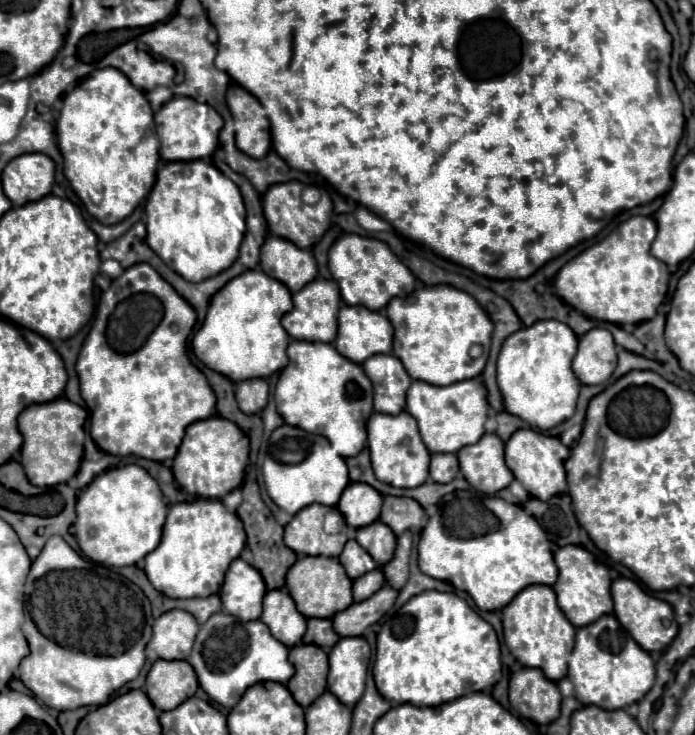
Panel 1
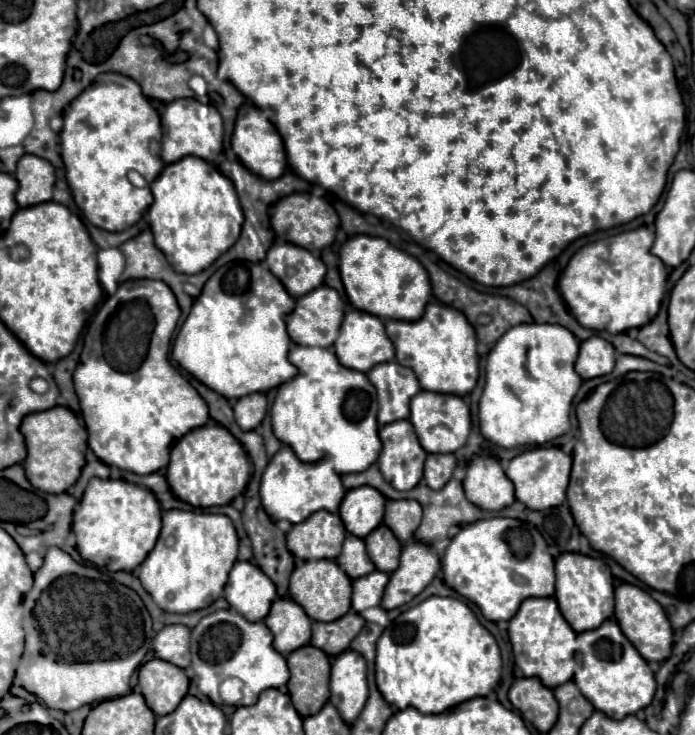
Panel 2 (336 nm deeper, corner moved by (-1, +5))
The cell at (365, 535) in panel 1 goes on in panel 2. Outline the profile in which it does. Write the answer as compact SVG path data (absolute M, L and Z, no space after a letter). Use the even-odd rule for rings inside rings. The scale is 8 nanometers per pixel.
M386 525L376 527L364 539L364 543L366 543L368 555L374 561L376 569L380 569L384 573L392 573L396 569L396 565L400 563L398 559L400 559L402 545L400 545L400 541L394 537L394 533Z

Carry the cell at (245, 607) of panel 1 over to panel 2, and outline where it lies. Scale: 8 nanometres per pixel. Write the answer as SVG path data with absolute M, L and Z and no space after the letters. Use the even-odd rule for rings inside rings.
M236 561L236 565L230 571L230 579L226 583L224 597L230 603L230 607L236 609L248 621L262 621L268 615L272 601L276 599L276 587L272 585L272 581L268 581L268 577L264 577L264 571L260 567L256 567L254 563Z

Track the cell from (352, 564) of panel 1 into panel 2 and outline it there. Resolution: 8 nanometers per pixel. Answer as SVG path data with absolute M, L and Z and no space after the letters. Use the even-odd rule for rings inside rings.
M346 535L342 553L338 555L336 563L344 569L344 573L348 573L350 579L368 575L368 573L372 573L376 569L372 565L372 561L370 561L368 553L366 553L364 541L360 537L352 537L352 535Z

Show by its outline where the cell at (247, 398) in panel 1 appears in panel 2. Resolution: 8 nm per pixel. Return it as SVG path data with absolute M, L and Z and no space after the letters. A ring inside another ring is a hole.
M250 393L246 397L236 399L234 417L242 431L252 431L264 419L268 409L268 401L264 393Z

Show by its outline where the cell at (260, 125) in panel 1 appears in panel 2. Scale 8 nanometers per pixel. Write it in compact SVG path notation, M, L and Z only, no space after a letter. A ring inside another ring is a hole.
M244 103L238 109L238 119L236 119L234 135L232 135L232 149L240 157L240 161L244 165L248 165L248 169L252 169L252 173L256 173L264 179L276 179L286 169L286 153L284 153L284 143L282 143L280 133L262 115L262 111L252 103Z

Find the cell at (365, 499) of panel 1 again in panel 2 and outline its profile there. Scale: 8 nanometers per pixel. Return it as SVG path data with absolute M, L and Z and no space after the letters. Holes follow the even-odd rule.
M368 485L350 489L340 505L340 517L348 533L364 539L376 525L382 523L386 497Z

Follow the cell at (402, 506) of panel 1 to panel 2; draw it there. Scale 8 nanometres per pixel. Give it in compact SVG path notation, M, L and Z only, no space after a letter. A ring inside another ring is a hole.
M386 501L384 523L396 533L400 541L410 541L422 521L422 509L418 501Z

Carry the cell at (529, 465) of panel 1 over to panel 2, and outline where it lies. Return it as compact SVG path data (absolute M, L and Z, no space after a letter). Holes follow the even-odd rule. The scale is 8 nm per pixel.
M534 447L534 449L528 449L528 451L516 455L510 461L506 475L514 483L516 499L522 501L528 509L542 511L542 509L558 507L566 501L570 469L572 469L572 457L566 455L560 447Z

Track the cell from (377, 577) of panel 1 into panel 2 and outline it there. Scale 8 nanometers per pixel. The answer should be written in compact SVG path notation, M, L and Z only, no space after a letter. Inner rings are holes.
M372 571L352 581L352 607L360 613L362 609L380 605L380 597L388 583L388 573Z

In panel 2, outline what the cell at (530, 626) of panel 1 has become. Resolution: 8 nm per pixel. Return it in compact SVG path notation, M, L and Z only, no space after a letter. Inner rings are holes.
M530 597L524 599L518 613L510 619L508 637L512 643L516 665L524 677L538 677L544 685L554 689L564 681L574 681L578 633L564 621L554 597Z

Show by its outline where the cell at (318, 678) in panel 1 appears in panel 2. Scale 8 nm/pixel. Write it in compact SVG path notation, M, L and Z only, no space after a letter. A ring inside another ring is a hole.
M304 645L288 655L288 695L302 717L318 713L330 697L330 659L322 649Z

